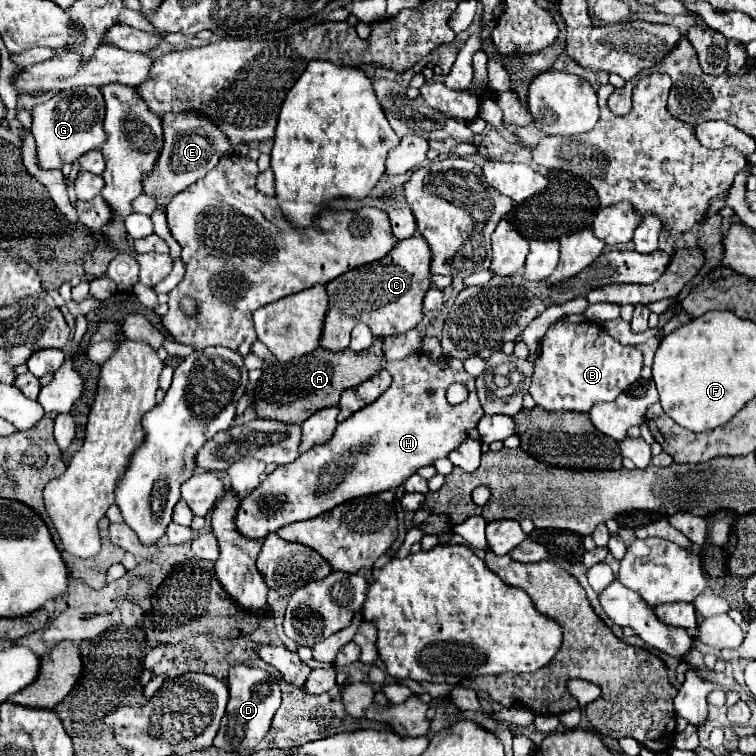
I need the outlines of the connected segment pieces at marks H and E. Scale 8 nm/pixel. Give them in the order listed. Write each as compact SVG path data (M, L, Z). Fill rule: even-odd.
M414 353L402 361L386 361L384 369L392 375L392 385L382 393L382 397L370 403L370 407L358 411L358 415L338 425L334 437L328 443L312 447L310 451L302 453L294 463L276 467L246 499L242 499L236 515L236 527L242 535L250 539L264 539L268 533L274 533L288 523L318 517L348 499L396 489L420 467L432 465L436 459L448 457L448 453L454 451L454 447L458 447L458 443L468 437L468 431L476 429L478 421L484 415L476 395L476 377L466 373L464 363L458 359L440 357L438 361L430 361L426 353ZM456 381L464 383L470 389L470 395L464 403L450 405L446 401L446 389Z
M166 113L162 119L164 127L164 147L160 159L150 175L144 177L144 193L154 195L158 207L166 207L174 193L184 191L198 179L202 179L210 169L216 167L220 157L232 153L232 145L226 135L204 115L188 113Z

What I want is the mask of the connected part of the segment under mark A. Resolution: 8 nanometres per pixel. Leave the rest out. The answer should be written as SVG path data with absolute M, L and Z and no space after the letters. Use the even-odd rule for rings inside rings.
M376 339L372 347L362 353L350 349L334 353L318 347L312 353L292 359L288 363L274 363L272 367L264 369L254 389L258 417L278 419L282 423L304 423L318 409L338 405L342 391L368 381L382 369L382 363L384 353L380 339Z

